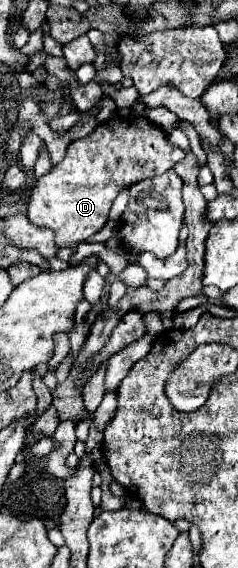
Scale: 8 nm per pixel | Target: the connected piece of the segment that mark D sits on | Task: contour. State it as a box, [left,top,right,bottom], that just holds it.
[27,115,185,247]

